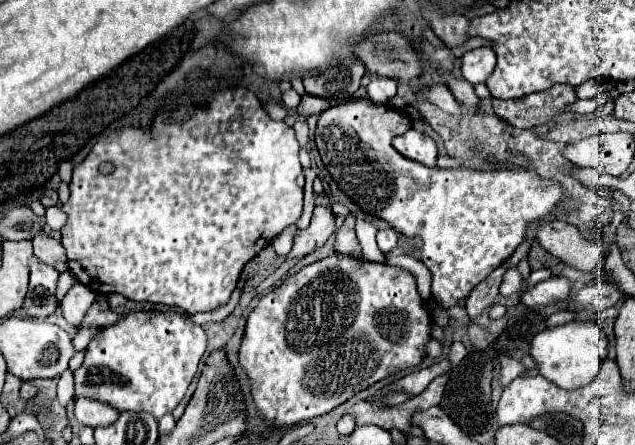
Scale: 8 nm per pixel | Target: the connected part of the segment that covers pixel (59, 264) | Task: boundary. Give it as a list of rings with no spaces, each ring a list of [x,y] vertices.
[[[47,232],[33,238],[33,248],[35,248],[35,256],[47,262],[49,266],[53,266],[57,272],[67,270],[67,258],[65,258],[65,250],[61,242],[53,240]]]

